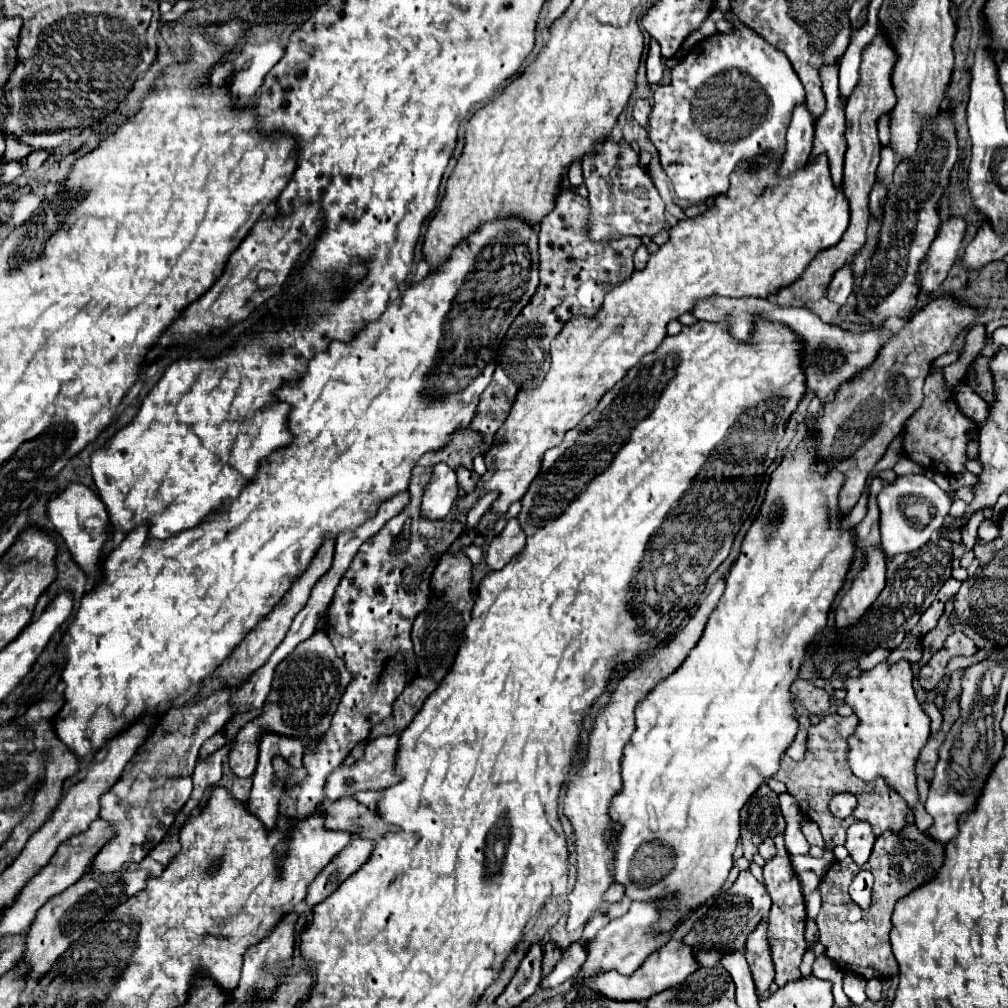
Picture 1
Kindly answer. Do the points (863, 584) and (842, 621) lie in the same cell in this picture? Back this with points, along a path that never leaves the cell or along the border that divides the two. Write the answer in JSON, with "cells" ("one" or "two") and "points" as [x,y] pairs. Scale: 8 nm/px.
{"cells":"one","points":[[858,606]]}

